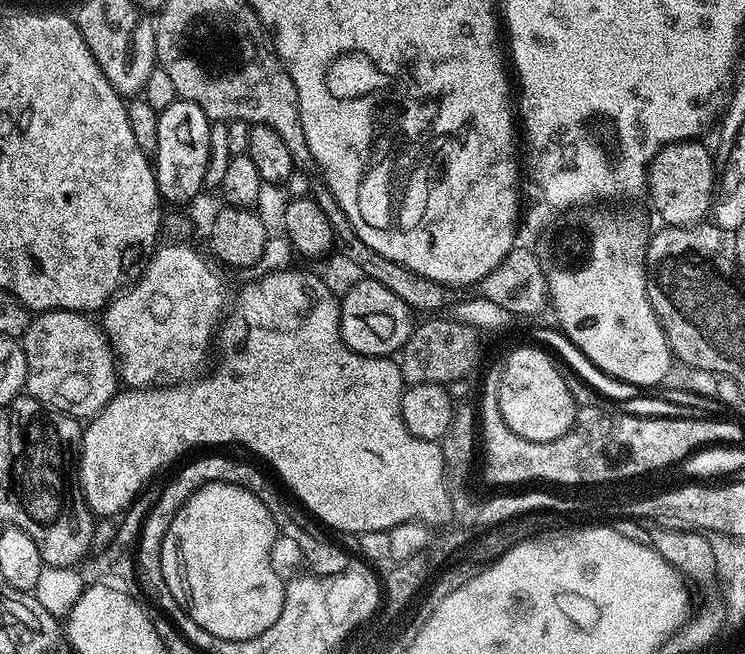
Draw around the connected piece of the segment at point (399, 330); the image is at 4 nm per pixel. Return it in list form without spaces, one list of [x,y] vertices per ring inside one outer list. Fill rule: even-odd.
[[[360,278],[356,285],[340,300],[340,333],[354,350],[363,356],[391,357],[410,338],[414,327],[414,312],[398,295],[382,286],[381,282]]]

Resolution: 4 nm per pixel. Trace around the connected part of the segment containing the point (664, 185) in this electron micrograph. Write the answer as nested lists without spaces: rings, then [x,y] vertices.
[[[699,139],[677,140],[661,148],[648,166],[646,193],[652,199],[658,215],[665,225],[682,228],[689,224],[699,224],[709,215],[714,204],[714,189],[718,184],[718,168],[712,165],[713,153],[708,153]]]

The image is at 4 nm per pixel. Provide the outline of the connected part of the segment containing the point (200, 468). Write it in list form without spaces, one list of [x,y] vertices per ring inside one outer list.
[[[200,456],[197,460],[190,461],[185,468],[179,468],[175,469],[175,471],[177,470],[176,477],[168,485],[165,483],[161,487],[158,502],[154,502],[150,514],[144,519],[138,541],[139,567],[140,564],[144,567],[149,582],[158,590],[164,588],[164,577],[160,575],[160,551],[162,550],[162,542],[166,538],[166,530],[170,530],[170,522],[174,522],[178,510],[182,510],[186,501],[202,486],[207,484],[233,484],[246,489],[247,492],[253,492],[264,503],[266,510],[286,508],[285,501],[272,489],[271,482],[254,465],[247,464],[244,460],[235,460],[232,456]]]

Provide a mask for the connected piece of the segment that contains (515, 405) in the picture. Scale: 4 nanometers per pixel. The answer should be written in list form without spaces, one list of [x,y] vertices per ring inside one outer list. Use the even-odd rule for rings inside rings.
[[[531,347],[516,348],[509,354],[504,372],[499,373],[498,406],[514,434],[530,442],[550,442],[571,430],[578,407],[559,374],[557,361],[543,347]]]

